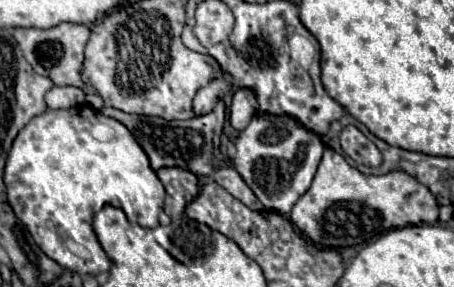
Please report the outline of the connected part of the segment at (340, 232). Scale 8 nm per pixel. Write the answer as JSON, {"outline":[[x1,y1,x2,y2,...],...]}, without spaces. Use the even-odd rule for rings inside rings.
{"outline":[[326,147,312,187,292,207,290,221,314,243,340,249,360,245,360,241,374,241,384,233,384,229,436,223,438,209,432,191,406,171,362,175,358,169,350,167,340,153]]}

